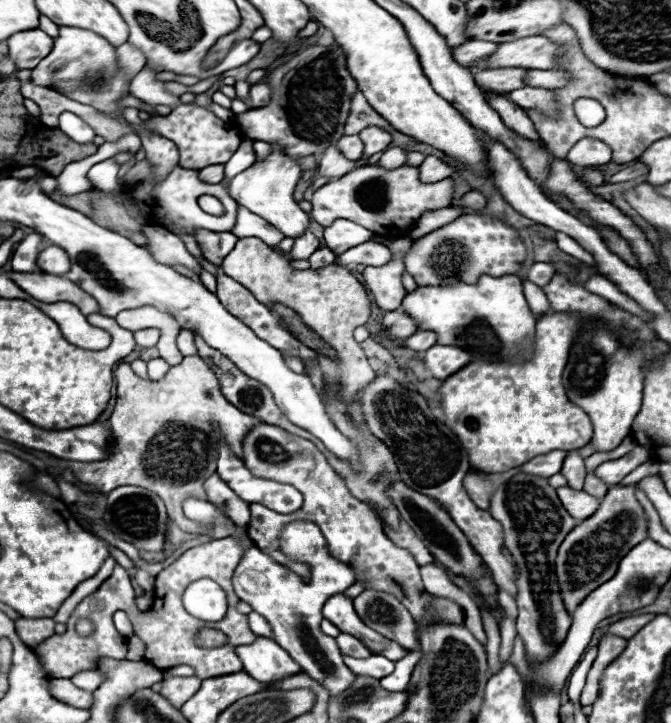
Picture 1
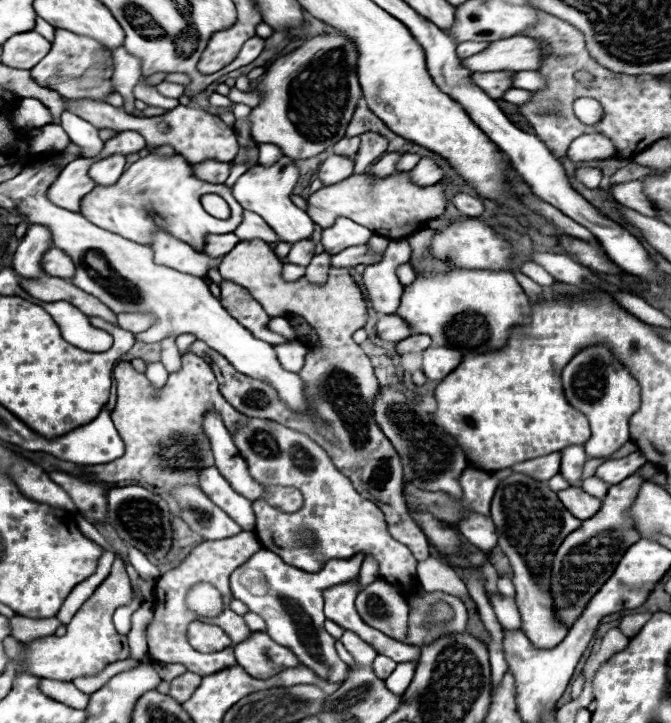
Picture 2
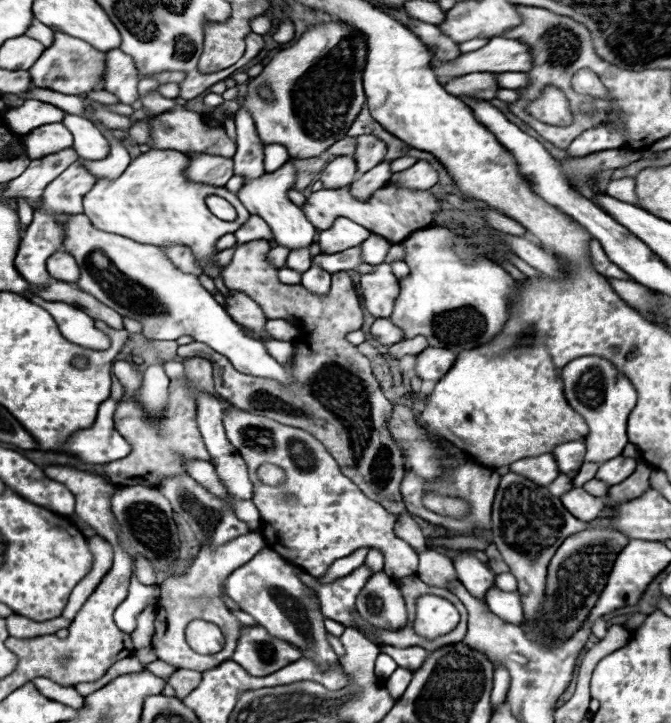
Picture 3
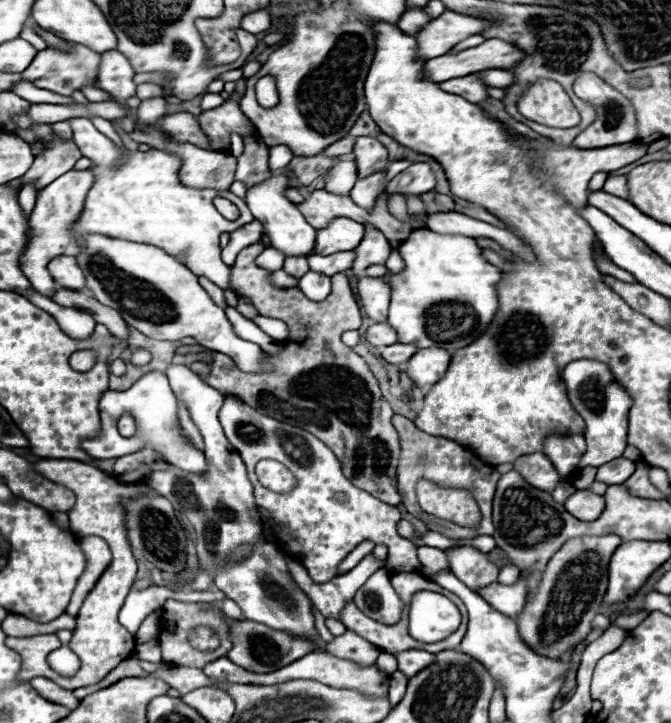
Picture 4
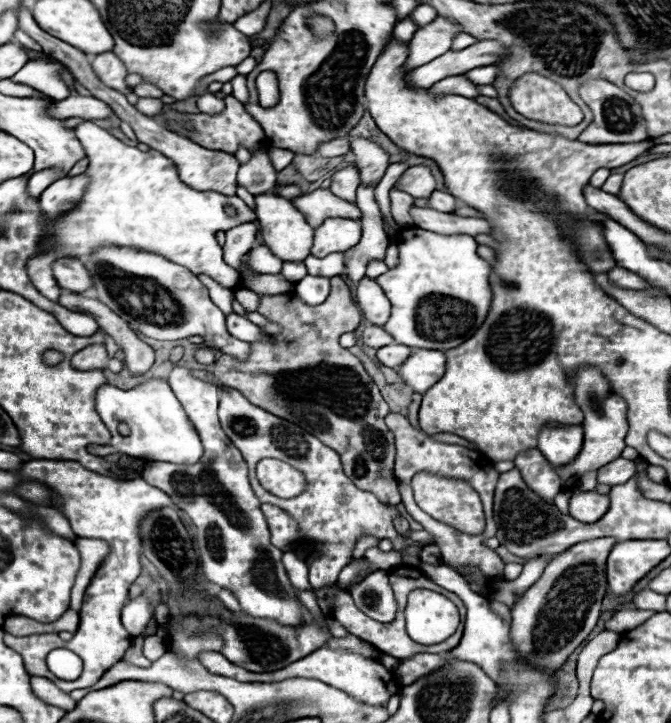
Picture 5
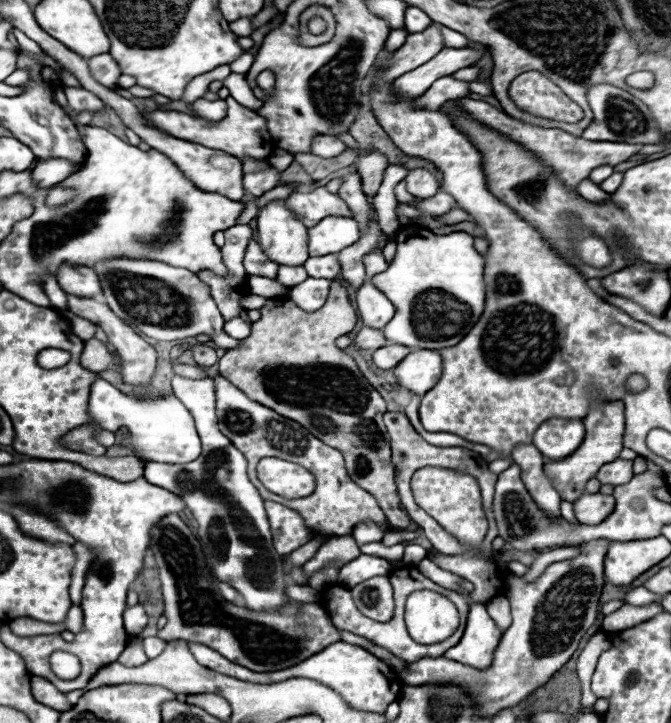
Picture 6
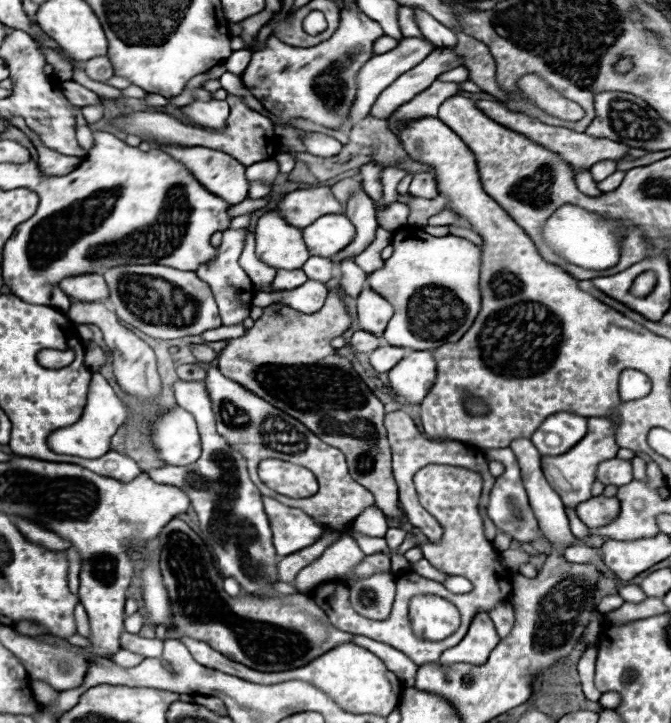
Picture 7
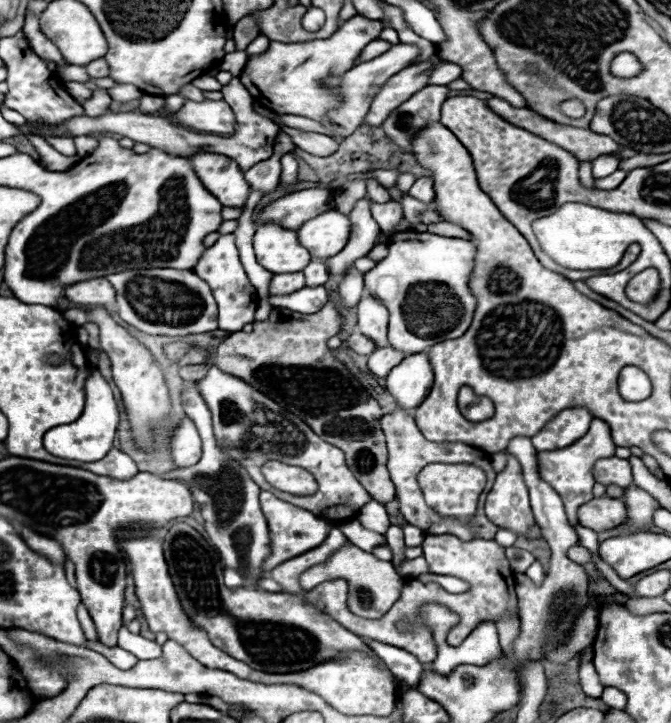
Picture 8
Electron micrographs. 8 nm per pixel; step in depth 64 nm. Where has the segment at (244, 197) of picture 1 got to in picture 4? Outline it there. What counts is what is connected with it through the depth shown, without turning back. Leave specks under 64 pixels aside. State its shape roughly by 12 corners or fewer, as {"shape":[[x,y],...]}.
{"shape":[[284,174],[250,188],[246,204],[270,246],[310,254],[316,230],[282,192]]}

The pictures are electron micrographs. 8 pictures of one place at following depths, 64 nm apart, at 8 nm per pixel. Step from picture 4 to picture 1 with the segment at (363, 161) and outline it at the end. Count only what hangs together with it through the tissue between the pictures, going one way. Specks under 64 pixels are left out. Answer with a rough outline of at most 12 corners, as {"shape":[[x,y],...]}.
{"shape":[[364,128],[362,160],[386,150],[390,134],[376,128]]}

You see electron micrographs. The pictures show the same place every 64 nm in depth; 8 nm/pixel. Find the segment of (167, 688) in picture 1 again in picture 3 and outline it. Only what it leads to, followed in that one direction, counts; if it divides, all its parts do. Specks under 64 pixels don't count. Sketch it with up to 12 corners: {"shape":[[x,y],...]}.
{"shape":[[180,668],[166,682],[179,699],[200,684],[202,673]]}

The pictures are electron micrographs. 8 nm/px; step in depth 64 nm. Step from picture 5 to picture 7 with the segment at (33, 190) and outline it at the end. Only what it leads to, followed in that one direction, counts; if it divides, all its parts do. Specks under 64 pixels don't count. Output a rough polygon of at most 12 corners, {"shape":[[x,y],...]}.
{"shape":[[22,118],[8,122],[38,150],[38,168],[46,176],[68,174],[82,158],[64,156],[44,146]]}

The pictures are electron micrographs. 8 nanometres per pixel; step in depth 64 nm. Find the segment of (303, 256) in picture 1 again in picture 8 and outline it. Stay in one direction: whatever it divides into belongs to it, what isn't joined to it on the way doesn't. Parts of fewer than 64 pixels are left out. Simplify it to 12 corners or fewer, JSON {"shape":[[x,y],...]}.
{"shape":[[276,274],[270,294],[294,294],[304,286],[304,274]]}

